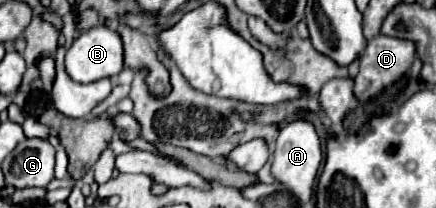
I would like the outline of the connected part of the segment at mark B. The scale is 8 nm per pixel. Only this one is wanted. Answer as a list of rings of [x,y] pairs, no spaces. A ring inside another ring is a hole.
[[[105,25],[83,31],[65,53],[65,71],[77,83],[93,83],[103,77],[113,77],[121,69],[121,37]]]

